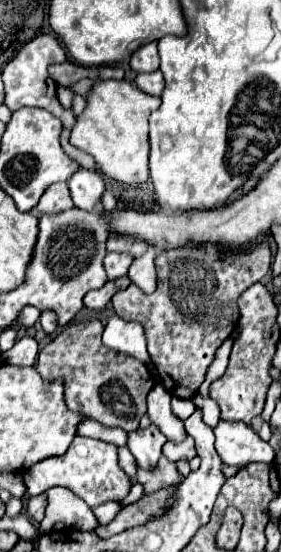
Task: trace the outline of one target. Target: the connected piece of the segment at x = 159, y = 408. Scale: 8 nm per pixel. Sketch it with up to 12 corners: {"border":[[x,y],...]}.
{"border":[[162,384],[148,394],[148,416],[160,432],[182,442],[184,422],[172,412]]}

